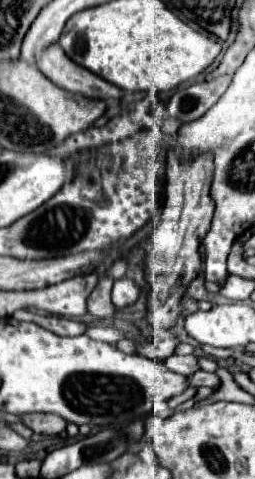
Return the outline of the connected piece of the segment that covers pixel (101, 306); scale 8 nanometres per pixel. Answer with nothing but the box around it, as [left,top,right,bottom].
[88,278,116,318]

